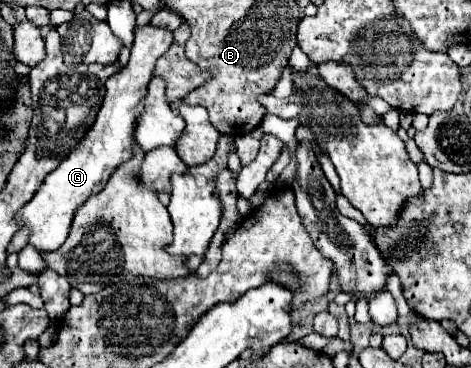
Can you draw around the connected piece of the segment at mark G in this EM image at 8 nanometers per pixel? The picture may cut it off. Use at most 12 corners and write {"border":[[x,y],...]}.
{"border":[[134,29],[86,139],[18,211],[40,253],[134,151],[134,129],[170,29]]}

